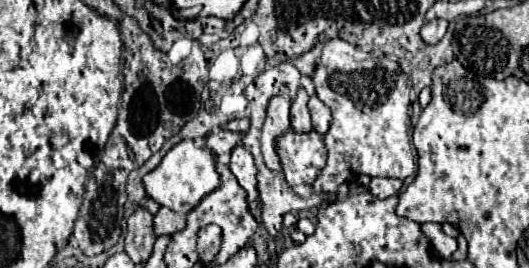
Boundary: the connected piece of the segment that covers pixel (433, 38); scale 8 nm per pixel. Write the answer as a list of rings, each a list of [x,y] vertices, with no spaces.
[[[441,18],[441,20],[431,20],[427,22],[423,28],[421,28],[421,36],[427,44],[437,44],[447,32],[447,22]]]

